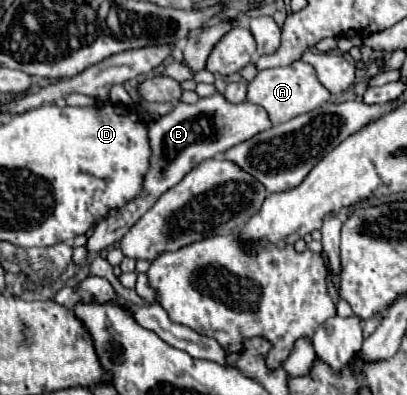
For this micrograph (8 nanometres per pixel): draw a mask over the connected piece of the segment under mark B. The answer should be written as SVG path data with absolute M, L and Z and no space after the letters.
M215 94L209 98L199 98L195 104L185 104L177 102L177 106L161 116L151 128L149 128L149 144L151 144L151 160L149 160L149 170L147 176L143 178L143 190L135 200L125 204L123 208L117 210L115 216L103 218L95 232L87 238L87 252L97 254L115 242L123 238L123 234L157 202L157 198L173 188L191 168L195 168L201 160L215 158L229 150L231 146L245 142L253 138L255 134L271 128L271 120L265 112L265 108L259 108L257 104L243 102L243 104L231 104L223 98L223 94Z

